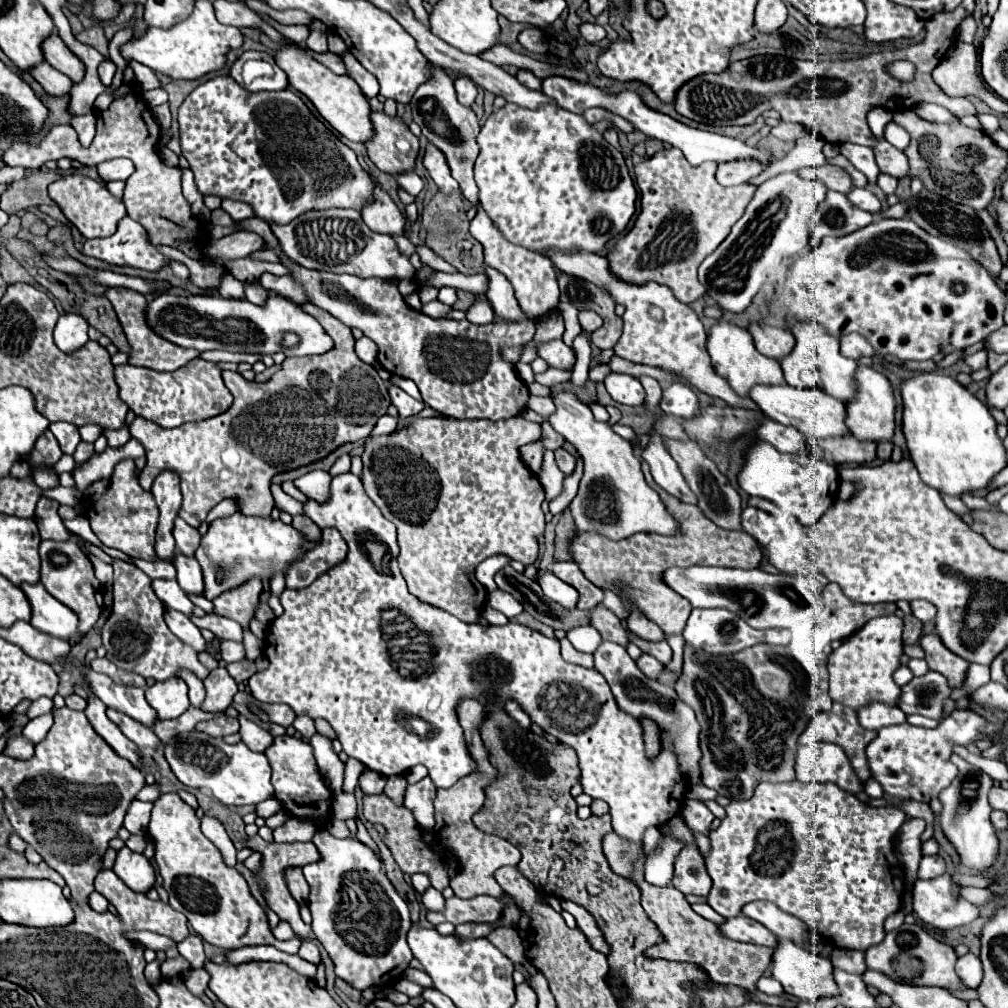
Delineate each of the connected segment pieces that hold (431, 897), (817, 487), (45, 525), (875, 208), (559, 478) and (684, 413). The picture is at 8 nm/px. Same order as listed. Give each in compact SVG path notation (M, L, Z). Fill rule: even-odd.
M427 888L423 894L421 894L421 902L423 906L429 910L429 912L441 912L445 908L445 898L439 890L433 890L433 888Z
M759 440L745 458L745 466L739 472L739 486L749 496L761 496L775 502L779 508L791 512L801 524L813 526L835 502L839 488L839 474L835 466L829 466L811 456L781 454L771 444Z
M39 496L37 502L37 510L35 510L35 518L37 518L37 526L39 526L39 534L43 540L51 538L51 540L67 540L67 528L63 526L63 520L57 514L59 502L47 498L47 496Z
M853 188L853 190L847 194L847 198L849 198L849 202L853 202L857 208L867 210L867 212L873 212L873 214L879 212L879 208L881 208L877 196L871 194L871 192L865 190L865 188Z
M545 450L539 482L543 484L547 502L551 502L553 498L557 498L563 492L563 480L565 480L565 474L561 474L561 470L557 470L557 464L553 460L553 450Z
M671 382L663 390L661 408L665 410L665 414L673 414L679 418L691 418L699 412L699 400L697 400L697 394L693 392L693 388L689 384Z

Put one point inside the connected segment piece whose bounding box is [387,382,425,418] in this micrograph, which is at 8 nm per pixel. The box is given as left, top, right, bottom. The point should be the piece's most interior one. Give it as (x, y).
(401, 400)

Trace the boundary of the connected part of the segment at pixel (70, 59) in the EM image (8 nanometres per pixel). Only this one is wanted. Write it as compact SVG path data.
M53 32L45 42L43 42L43 54L45 60L65 76L69 76L75 84L83 80L85 76L85 64L81 64L79 58L65 46L65 42L59 38L57 32Z

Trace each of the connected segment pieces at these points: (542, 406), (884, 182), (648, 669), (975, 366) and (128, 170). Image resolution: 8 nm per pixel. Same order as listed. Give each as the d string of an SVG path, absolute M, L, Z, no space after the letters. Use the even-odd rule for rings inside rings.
M533 395L530 396L527 402L527 408L541 415L544 420L547 420L556 410L551 397L540 397Z
M879 174L879 180L877 180L879 188L885 192L885 194L895 194L897 190L897 180L893 176L887 176L887 174Z
M641 654L639 658L637 658L637 666L641 668L641 672L645 674L645 676L649 676L649 678L657 678L659 676L659 672L661 672L661 662L657 662L653 656L649 656L649 654Z
M979 350L979 352L971 354L971 356L967 356L965 362L967 362L967 366L971 366L971 370L981 370L981 368L987 366L987 352Z
M115 158L115 160L107 160L107 162L97 164L97 170L105 182L109 182L109 180L123 180L125 182L133 174L135 166L127 158Z

